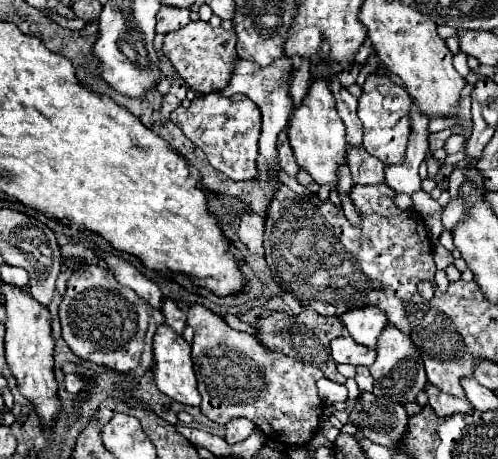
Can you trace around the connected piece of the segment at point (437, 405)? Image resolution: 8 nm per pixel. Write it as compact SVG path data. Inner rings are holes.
M431 383L425 385L425 393L427 393L427 399L429 399L429 405L441 417L449 417L449 415L455 415L455 413L469 413L469 411L473 411L473 405L467 399L445 395L437 387L433 387Z

